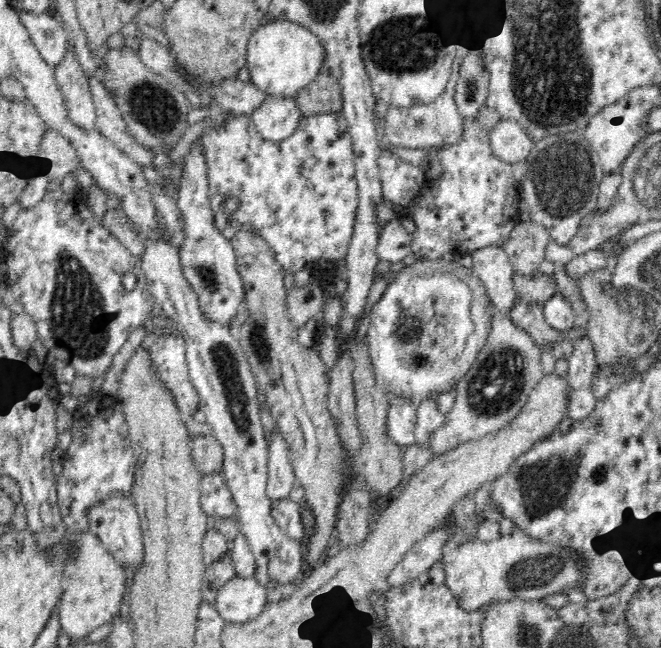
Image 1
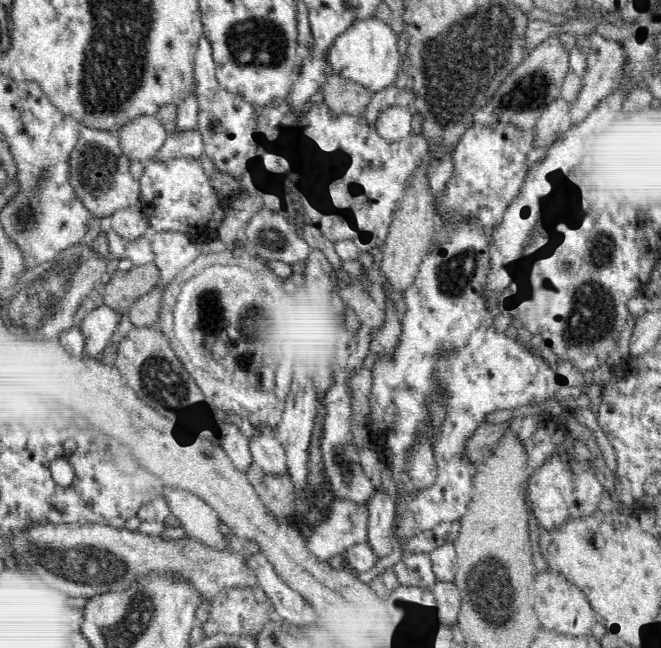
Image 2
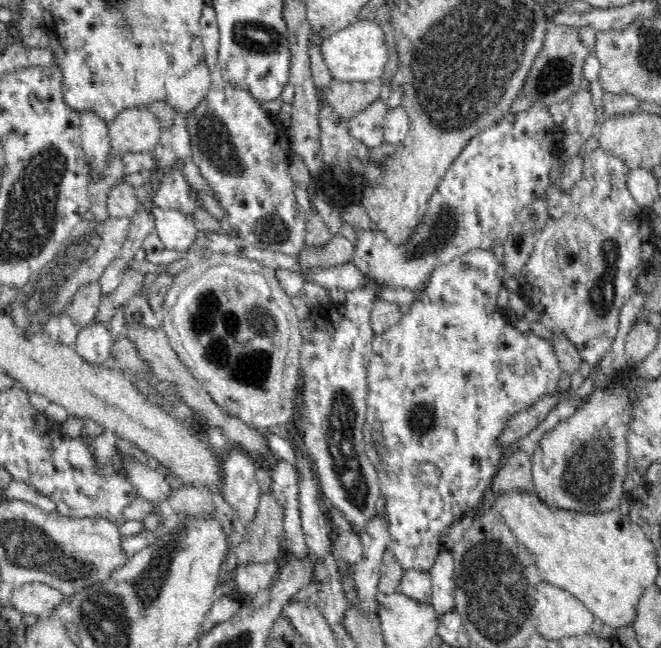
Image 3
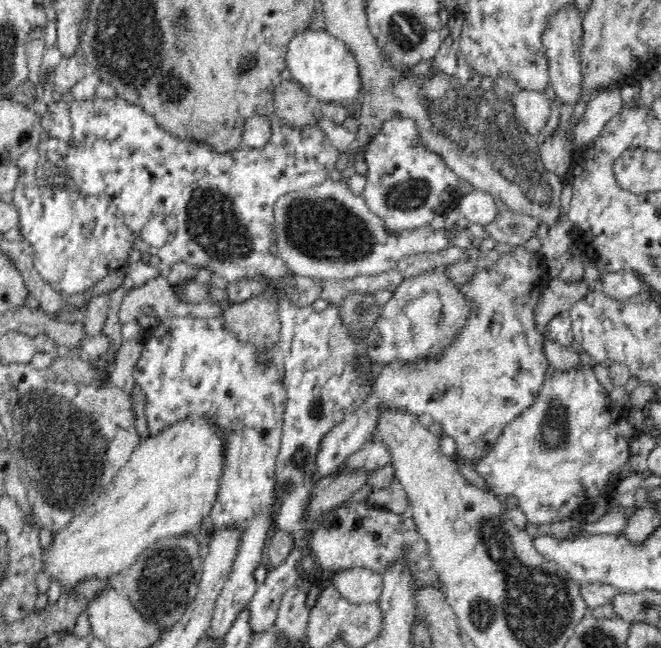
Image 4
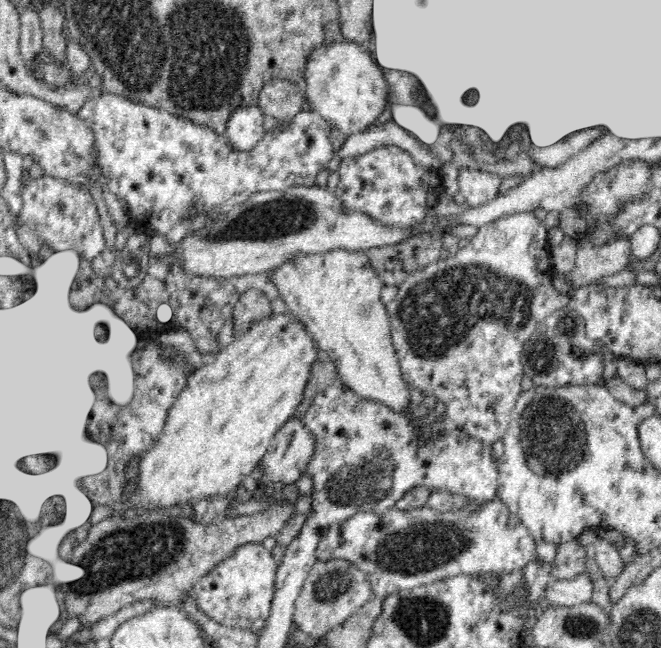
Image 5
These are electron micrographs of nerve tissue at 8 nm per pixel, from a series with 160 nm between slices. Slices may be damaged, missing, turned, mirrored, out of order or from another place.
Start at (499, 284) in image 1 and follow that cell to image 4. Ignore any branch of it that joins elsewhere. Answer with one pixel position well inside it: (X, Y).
(479, 208)

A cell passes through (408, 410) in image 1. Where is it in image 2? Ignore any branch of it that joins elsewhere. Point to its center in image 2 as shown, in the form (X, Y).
(265, 451)

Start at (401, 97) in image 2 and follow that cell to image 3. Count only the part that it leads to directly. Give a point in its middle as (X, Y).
(367, 127)

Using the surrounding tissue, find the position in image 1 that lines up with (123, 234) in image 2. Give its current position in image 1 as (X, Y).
(537, 234)

